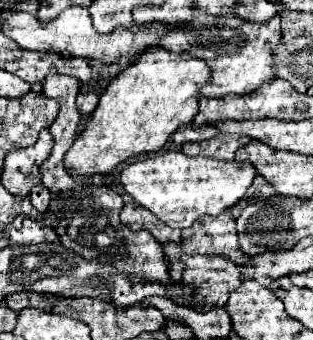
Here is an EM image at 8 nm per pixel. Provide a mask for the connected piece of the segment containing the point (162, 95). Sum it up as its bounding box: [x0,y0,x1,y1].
[65,45,211,179]

